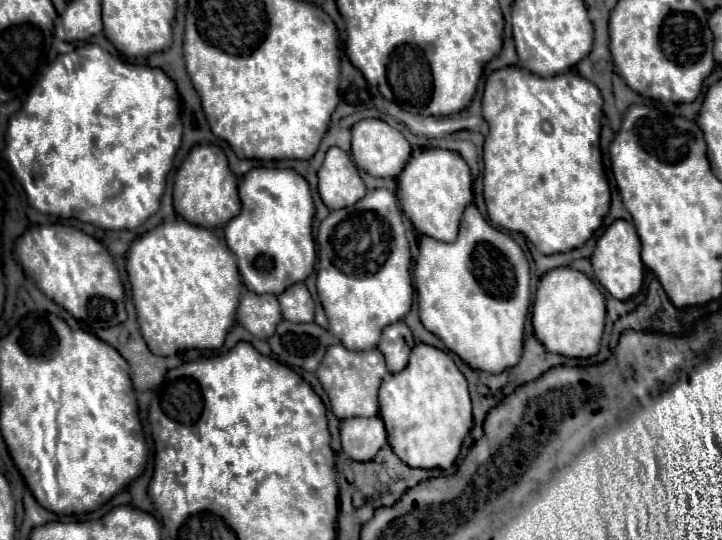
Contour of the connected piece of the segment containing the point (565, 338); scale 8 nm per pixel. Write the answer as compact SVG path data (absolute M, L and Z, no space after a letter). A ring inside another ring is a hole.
M553 268L543 278L535 292L531 322L537 340L555 354L567 358L589 358L599 352L605 326L605 296L599 288L575 268Z

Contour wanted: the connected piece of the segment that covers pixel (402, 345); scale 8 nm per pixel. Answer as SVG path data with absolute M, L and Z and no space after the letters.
M395 322L387 326L379 340L379 350L387 360L389 372L401 372L409 364L409 354L415 346L413 334L405 322Z

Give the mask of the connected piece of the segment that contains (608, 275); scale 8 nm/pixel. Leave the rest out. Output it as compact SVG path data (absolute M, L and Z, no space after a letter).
M615 220L605 234L597 240L597 248L591 256L593 272L599 284L617 300L635 296L643 286L643 262L641 262L641 240L637 238L635 226L627 220Z

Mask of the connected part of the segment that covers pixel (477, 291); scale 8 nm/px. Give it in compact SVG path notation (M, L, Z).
M475 204L465 208L455 242L447 244L427 236L419 240L413 282L423 326L467 366L499 374L519 362L531 298L529 262L521 246L493 228Z

